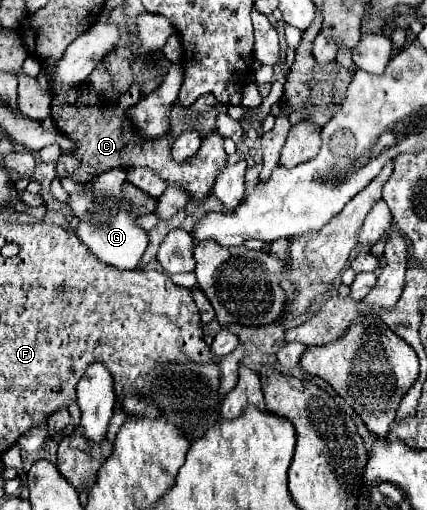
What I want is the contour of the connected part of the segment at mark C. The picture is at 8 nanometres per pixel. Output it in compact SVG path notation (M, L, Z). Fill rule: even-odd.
M121 46L113 50L113 61L104 59L105 68L113 80L113 96L105 96L97 92L89 84L81 84L79 92L73 92L75 86L53 86L53 102L51 102L51 118L57 126L57 130L67 136L75 146L73 156L77 158L79 166L77 172L73 172L75 182L87 182L89 178L95 178L111 168L133 168L133 166L147 166L153 168L163 180L169 184L179 184L187 188L191 198L201 200L205 198L215 182L217 172L225 166L225 150L223 150L223 138L221 136L205 136L201 142L201 148L195 156L189 160L177 162L171 156L171 136L165 134L161 138L143 138L139 132L135 132L133 118L129 114L129 108L123 112L125 116L115 114L115 102L121 98L123 92L129 90L133 84L133 66L135 66L135 54L129 46Z

